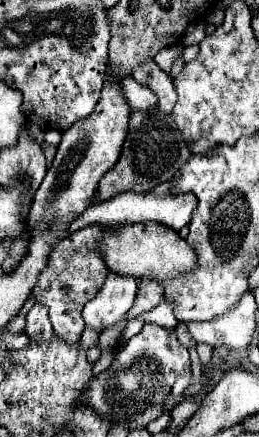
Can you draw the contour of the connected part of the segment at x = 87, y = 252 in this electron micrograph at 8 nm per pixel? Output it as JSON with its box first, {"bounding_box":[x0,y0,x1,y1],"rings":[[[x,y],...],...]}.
{"bounding_box":[32,225,108,343],"rings":[[[90,225],[80,231],[76,231],[72,237],[64,237],[54,251],[50,253],[48,265],[40,273],[40,279],[36,287],[32,289],[32,295],[36,301],[42,299],[42,305],[48,307],[50,311],[50,321],[54,327],[54,333],[68,343],[74,343],[80,339],[84,331],[84,321],[82,321],[82,309],[88,303],[88,299],[94,299],[98,289],[102,287],[102,279],[108,275],[100,252],[98,251],[98,241],[102,237],[102,227]]]}

